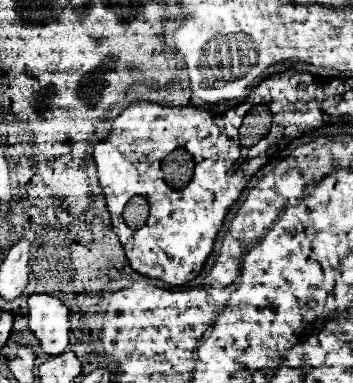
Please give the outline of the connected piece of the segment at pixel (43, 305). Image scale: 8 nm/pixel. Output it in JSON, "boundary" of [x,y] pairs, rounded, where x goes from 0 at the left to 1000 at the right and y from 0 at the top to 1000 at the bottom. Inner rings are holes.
{"boundary":[[[88,768],[82,783],[82,862],[110,888],[139,930],[184,919],[195,898],[195,809],[144,768]]]}

